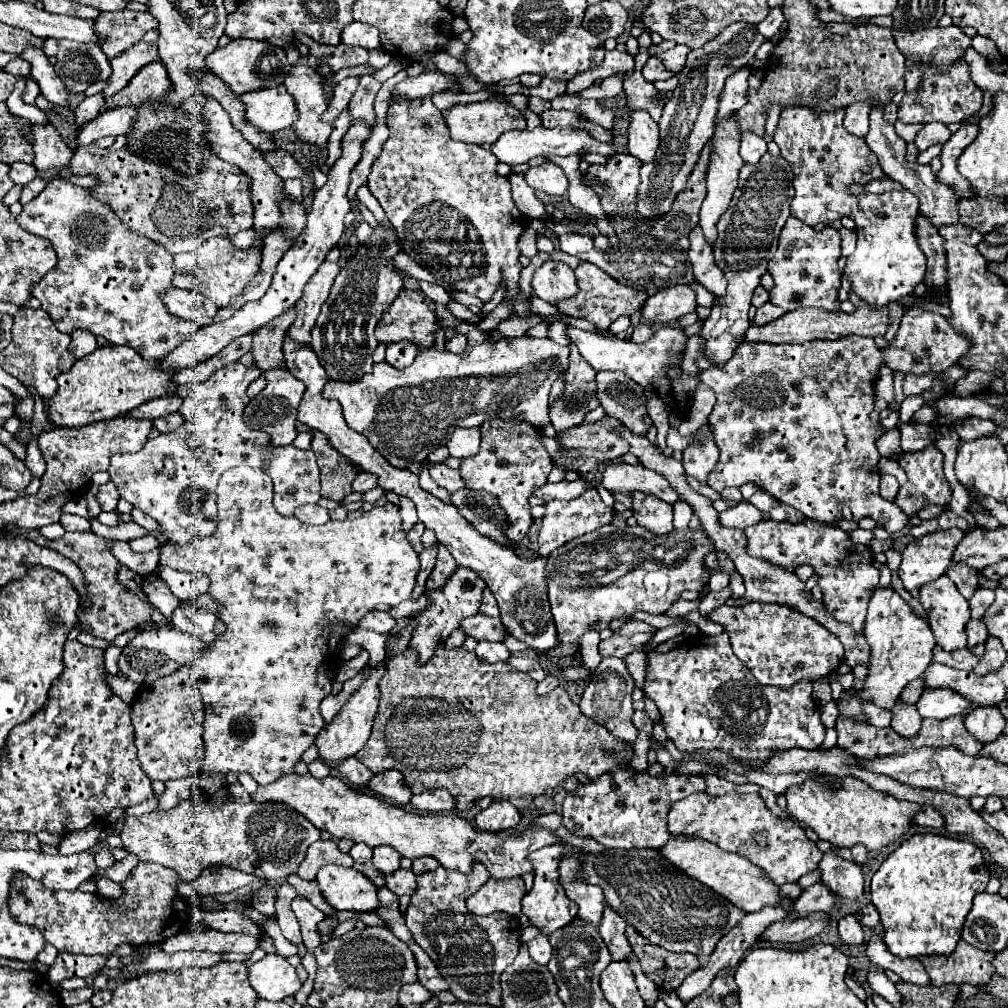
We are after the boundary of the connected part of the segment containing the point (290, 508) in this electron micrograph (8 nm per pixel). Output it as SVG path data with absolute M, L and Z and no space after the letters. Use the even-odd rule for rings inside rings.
M236 361L218 369L214 375L210 375L202 383L188 383L178 387L178 395L184 399L180 407L180 413L186 419L184 425L172 433L161 434L156 439L150 439L138 453L122 453L112 457L108 473L114 485L118 487L120 497L130 501L134 507L142 509L144 513L152 515L162 525L162 531L180 545L192 543L194 539L206 539L206 535L214 533L214 527L218 527L216 483L224 473L224 469L230 469L236 465L258 467L272 477L274 507L282 515L292 515L296 507L306 503L318 503L320 499L320 471L318 471L314 453L296 449L294 445L274 447L270 443L270 437L264 431L254 431L244 423L242 419L244 407L250 403L246 389L258 377L260 377L258 367L244 367L240 361Z

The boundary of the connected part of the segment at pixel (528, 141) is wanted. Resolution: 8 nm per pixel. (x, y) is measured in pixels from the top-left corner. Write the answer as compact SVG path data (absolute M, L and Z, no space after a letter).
M538 125L532 131L506 131L502 135L502 139L498 139L498 143L492 145L492 153L498 157L498 161L508 163L508 165L522 165L528 163L534 157L542 157L542 155L570 155L570 153L580 153L580 151L588 151L588 153L600 153L604 157L610 157L616 153L616 143L602 143L596 141L584 127L564 127L564 129L546 129L542 125Z

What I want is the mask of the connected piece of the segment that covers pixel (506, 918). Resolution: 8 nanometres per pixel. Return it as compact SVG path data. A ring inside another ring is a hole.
M440 865L436 871L418 875L418 887L406 909L406 925L414 941L436 963L448 989L458 999L500 1007L500 975L518 955L520 923L506 913L478 917L466 909L466 897L488 879L490 875L486 875L486 867L474 867L470 875L462 875L460 871L446 871Z

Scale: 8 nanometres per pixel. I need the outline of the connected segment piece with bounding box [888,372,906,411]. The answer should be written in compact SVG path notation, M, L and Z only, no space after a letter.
M900 372L894 374L894 403L888 406L892 411L894 411L894 409L900 409L902 401L906 398L903 393L904 377L905 375Z

